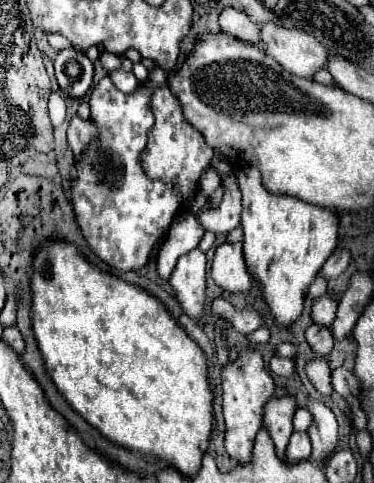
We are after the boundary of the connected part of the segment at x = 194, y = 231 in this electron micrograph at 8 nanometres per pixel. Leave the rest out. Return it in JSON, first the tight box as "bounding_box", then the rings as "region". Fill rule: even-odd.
{"bounding_box":[156,213,204,281],"region":[[[182,213],[174,219],[172,227],[168,229],[168,237],[156,257],[156,269],[164,281],[168,281],[168,277],[172,275],[172,269],[174,269],[178,257],[198,245],[202,233],[204,233],[204,227],[198,225],[194,215]]]}

